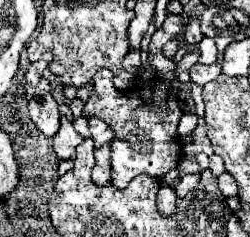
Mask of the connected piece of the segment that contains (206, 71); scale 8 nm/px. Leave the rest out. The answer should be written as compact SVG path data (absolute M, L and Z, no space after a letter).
M216 62L216 64L212 64L212 66L194 64L194 66L190 68L190 76L192 76L192 80L194 80L194 82L198 82L200 86L204 86L206 82L210 82L210 80L218 78L218 74L220 74L220 64L218 64L218 62Z

